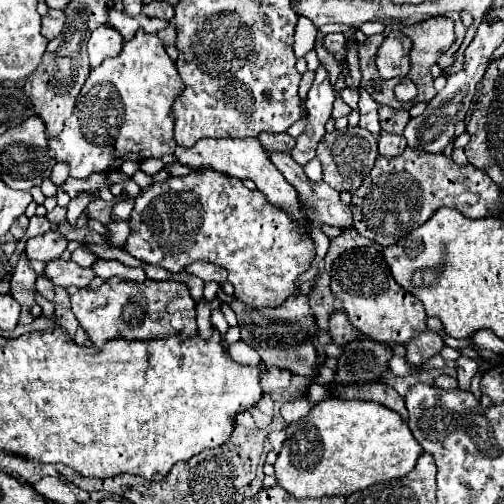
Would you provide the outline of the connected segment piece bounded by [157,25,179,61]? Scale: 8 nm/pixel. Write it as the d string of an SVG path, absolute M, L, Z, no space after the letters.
M169 25L167 29L163 29L163 31L159 31L157 33L159 35L159 39L163 41L163 45L165 45L165 51L169 53L169 57L175 61L177 59L177 47L175 47L175 27L173 25Z

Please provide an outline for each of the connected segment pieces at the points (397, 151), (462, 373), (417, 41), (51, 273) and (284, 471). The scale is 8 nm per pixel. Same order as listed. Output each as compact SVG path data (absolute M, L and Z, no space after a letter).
M381 131L379 135L379 155L385 157L397 157L403 153L403 149L407 147L407 141L403 135L391 135L387 131Z
M459 357L457 365L459 365L459 367L457 367L459 387L465 389L465 391L469 391L469 389L471 389L471 379L473 379L473 375L477 373L479 365L477 365L473 359L469 359L469 357Z
M431 17L417 25L399 27L409 39L413 39L413 59L409 69L409 79L417 85L417 97L413 103L425 101L429 103L435 97L431 67L437 63L439 55L443 55L455 43L453 19L449 17Z
M53 259L47 263L45 275L55 283L65 289L73 287L87 287L91 279L95 277L91 267L81 267L75 261L63 261L63 259Z
M323 399L301 421L289 423L287 439L275 461L279 485L295 499L351 495L373 483L401 479L411 473L423 449L399 413L371 401Z

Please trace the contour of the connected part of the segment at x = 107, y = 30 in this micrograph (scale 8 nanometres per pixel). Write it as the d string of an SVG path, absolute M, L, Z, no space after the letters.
M109 25L97 27L97 29L91 33L91 39L89 39L89 43L87 43L91 67L97 67L97 65L103 63L105 59L119 55L121 47L123 47L123 39L121 39L121 35L119 35L115 29L111 29Z

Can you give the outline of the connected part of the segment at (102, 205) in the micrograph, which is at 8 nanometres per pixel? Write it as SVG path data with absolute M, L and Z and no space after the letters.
M95 199L87 207L87 217L97 219L97 221L101 221L101 223L107 225L111 221L111 209L113 209L113 203L107 203L103 199Z

